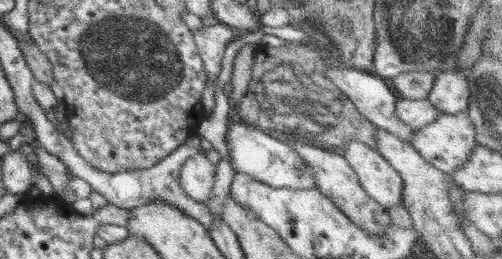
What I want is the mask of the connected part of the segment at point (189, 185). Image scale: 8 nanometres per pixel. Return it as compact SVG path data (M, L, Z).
M203 152L192 155L181 165L179 181L184 192L196 202L206 202L215 183L216 165Z

